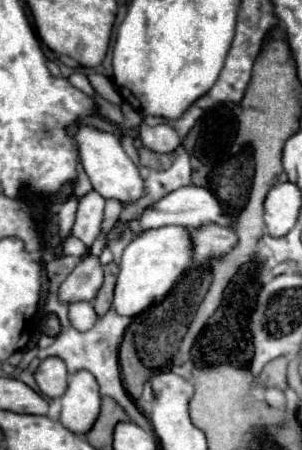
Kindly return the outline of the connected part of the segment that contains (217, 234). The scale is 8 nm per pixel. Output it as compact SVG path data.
M217 224L191 230L191 238L193 238L193 258L197 262L221 258L229 254L237 244L237 234L231 228L223 228Z

